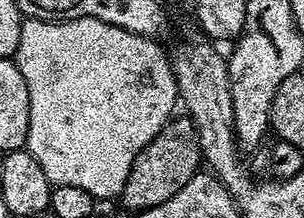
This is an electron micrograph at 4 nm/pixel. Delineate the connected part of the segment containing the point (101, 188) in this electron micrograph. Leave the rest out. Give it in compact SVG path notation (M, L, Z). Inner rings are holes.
M26 17L23 20L16 60L20 67L20 75L24 75L24 83L28 83L28 99L30 100L26 148L34 156L36 163L40 163L44 175L48 175L51 186L80 187L83 191L88 191L88 195L92 195L95 199L121 198L124 183L128 183L128 175L132 171L132 163L136 163L136 155L140 155L140 151L144 151L144 147L148 147L148 143L152 143L154 136L166 126L166 122L175 116L176 106L179 104L178 80L174 77L167 50L162 50L158 44L157 40L141 37L132 31L124 31L124 27L104 23L95 17L81 17L71 21L41 21L35 17Z

